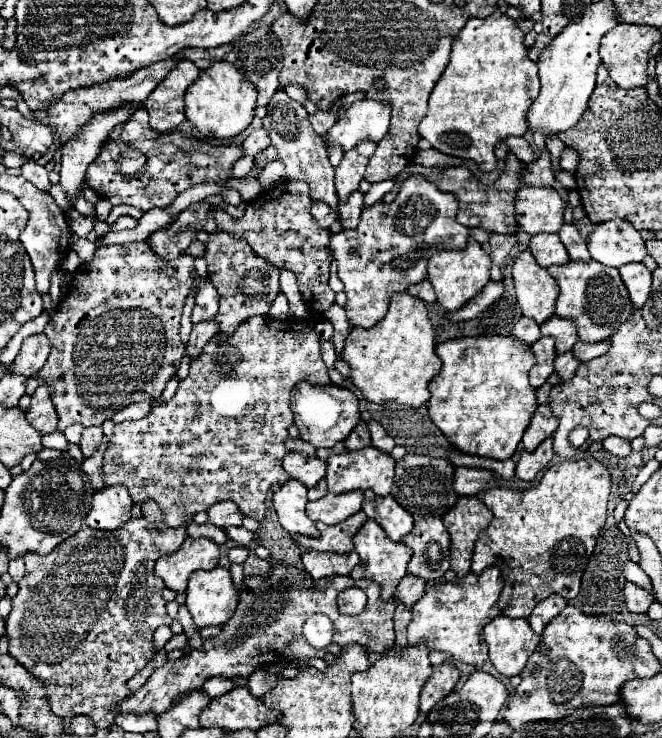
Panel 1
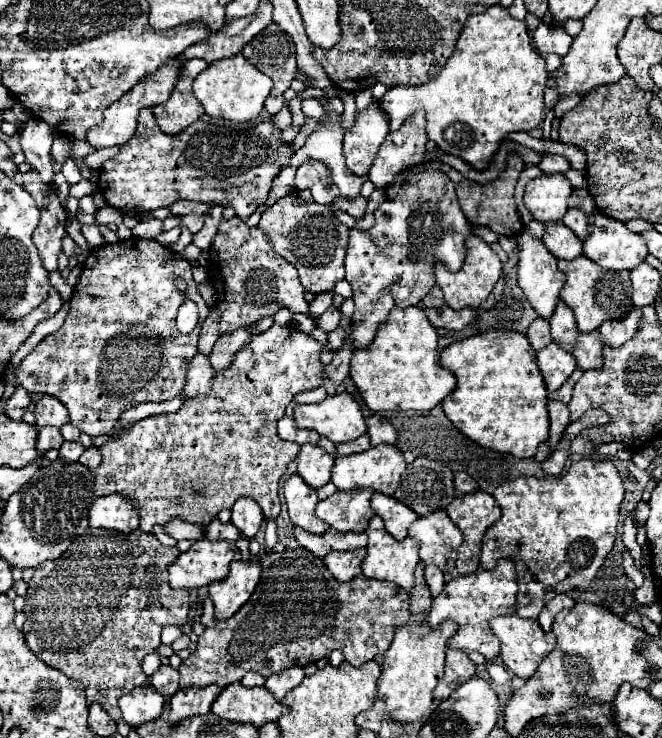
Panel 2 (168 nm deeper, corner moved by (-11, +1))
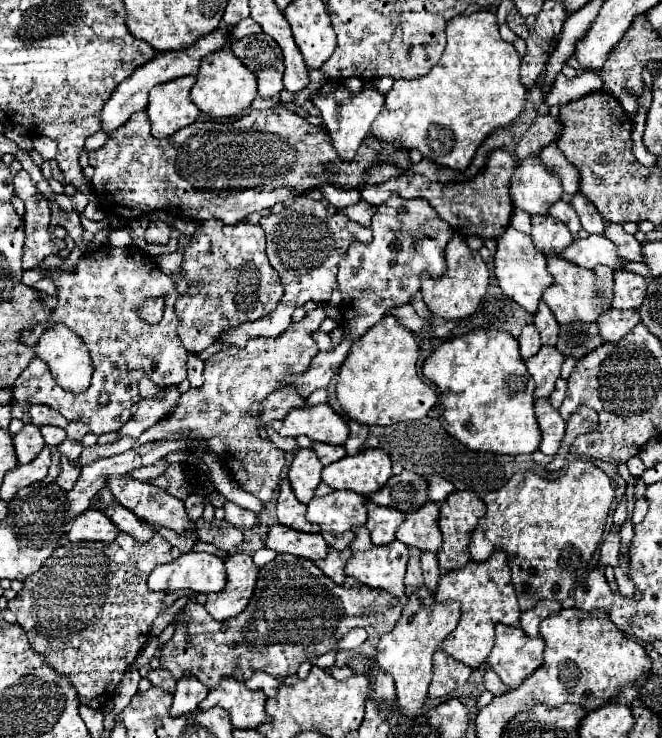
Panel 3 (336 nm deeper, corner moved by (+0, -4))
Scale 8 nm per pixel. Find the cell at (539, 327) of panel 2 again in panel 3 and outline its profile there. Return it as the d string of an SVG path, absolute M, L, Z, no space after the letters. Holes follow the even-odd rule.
M525 325L517 339L519 339L519 345L521 345L521 357L523 359L529 359L531 355L535 355L541 349L539 331L533 325Z

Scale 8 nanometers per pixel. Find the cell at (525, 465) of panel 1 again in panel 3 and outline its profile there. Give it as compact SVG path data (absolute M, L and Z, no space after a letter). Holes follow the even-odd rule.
M579 407L579 411L575 411L571 415L571 419L567 421L567 431L565 431L565 437L561 441L561 447L557 451L557 455L553 457L553 461L547 465L547 471L559 471L565 463L565 457L573 445L573 441L583 435L583 433L593 433L597 429L597 413L589 407Z

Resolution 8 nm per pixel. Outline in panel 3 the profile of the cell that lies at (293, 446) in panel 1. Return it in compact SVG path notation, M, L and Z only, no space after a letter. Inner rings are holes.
M267 427L267 437L269 437L269 441L271 441L275 447L279 447L281 451L295 451L295 449L297 449L297 443L295 443L293 437L281 437L273 427Z

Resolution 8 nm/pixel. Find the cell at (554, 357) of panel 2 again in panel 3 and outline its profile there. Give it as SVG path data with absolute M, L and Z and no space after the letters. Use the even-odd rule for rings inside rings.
M541 347L541 351L525 361L525 367L529 369L531 377L535 379L535 399L549 397L555 381L559 379L563 355L555 347Z

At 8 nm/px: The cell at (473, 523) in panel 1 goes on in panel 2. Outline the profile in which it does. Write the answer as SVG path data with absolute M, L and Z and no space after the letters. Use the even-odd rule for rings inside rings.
M476 490L454 498L446 512L464 536L464 542L458 548L456 568L460 574L472 574L480 566L482 536L488 526L492 526L500 518L500 508L488 492Z

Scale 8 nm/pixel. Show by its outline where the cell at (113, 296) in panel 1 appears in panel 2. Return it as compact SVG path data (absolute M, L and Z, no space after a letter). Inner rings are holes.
M136 238L98 246L88 254L84 262L84 272L74 286L70 314L64 326L46 336L26 356L16 378L22 388L28 390L28 394L48 394L58 398L68 408L70 422L84 434L91 437L108 434L124 410L142 402L172 400L180 394L184 374L188 372L192 358L198 352L198 332L208 312L210 308L204 304L202 296L196 290L190 262L178 258L168 246L162 246L156 240ZM174 276L186 280L188 290L184 294L174 288ZM186 298L194 300L199 310L199 321L190 334L182 334L176 328L176 312Z

